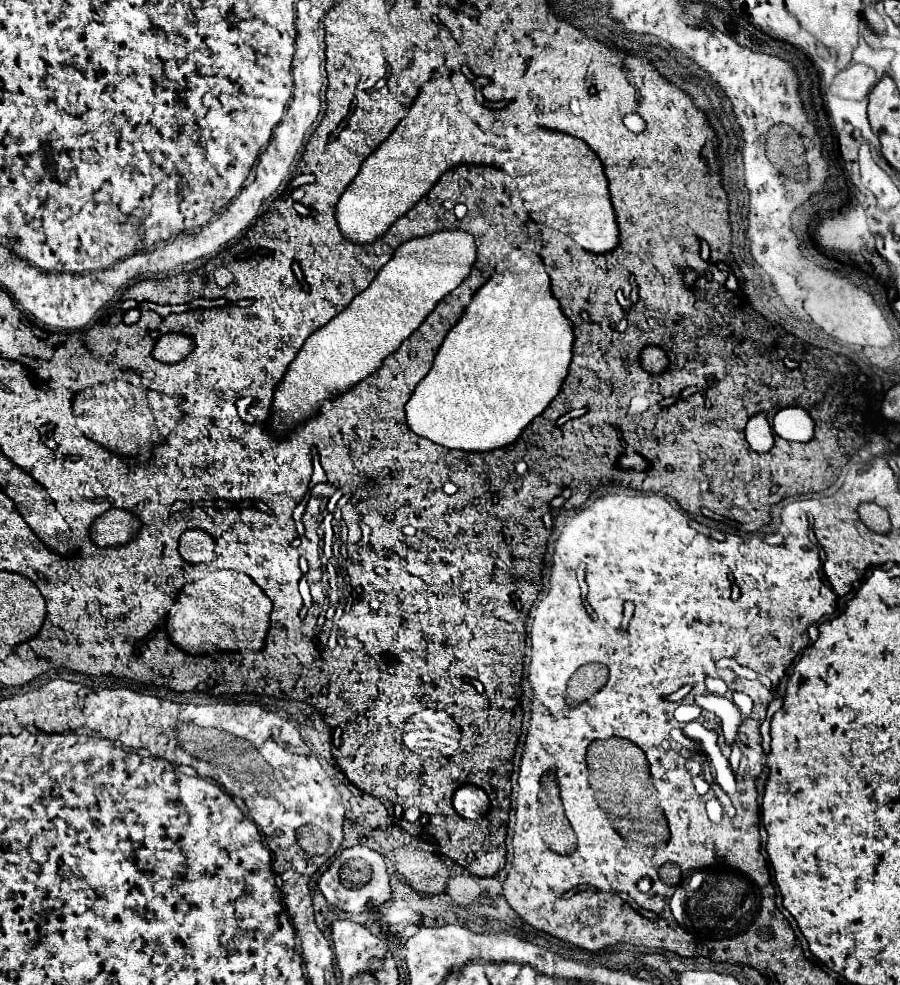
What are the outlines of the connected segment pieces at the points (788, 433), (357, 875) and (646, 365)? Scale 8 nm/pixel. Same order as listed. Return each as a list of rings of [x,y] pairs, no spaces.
[[[782,408],[772,422],[774,432],[790,442],[808,442],[814,438],[814,422],[804,408]]]
[[[360,844],[340,852],[340,856],[320,876],[318,888],[322,890],[324,898],[332,906],[344,912],[352,912],[352,914],[360,914],[370,908],[382,906],[390,898],[390,884],[388,884],[388,872],[386,872],[384,858],[378,852],[370,850],[368,846],[360,846]]]
[[[648,346],[642,350],[642,356],[640,356],[640,364],[646,372],[650,374],[660,374],[664,372],[664,368],[668,366],[668,358],[664,354],[664,350],[656,348],[656,346]]]

